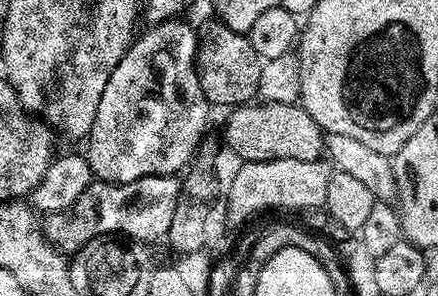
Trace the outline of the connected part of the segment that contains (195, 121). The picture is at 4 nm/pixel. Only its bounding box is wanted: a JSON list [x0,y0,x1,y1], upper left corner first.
[84,19,212,183]

